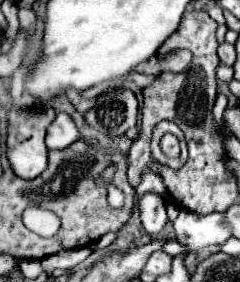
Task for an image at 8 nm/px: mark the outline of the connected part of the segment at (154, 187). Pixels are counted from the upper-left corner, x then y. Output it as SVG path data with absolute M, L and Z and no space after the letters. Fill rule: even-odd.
M144 172L142 174L142 182L136 188L138 196L144 196L144 192L154 192L160 198L166 198L166 188L162 186L162 178L158 174L152 174L152 172Z

